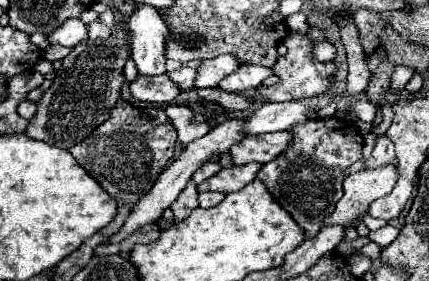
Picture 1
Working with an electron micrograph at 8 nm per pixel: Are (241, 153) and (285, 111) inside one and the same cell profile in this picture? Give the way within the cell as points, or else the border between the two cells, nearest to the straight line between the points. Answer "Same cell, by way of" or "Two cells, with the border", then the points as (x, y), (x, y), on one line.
Two cells, with the border (245, 136), (258, 136), (259, 134), (266, 134), (271, 132), (290, 131)

